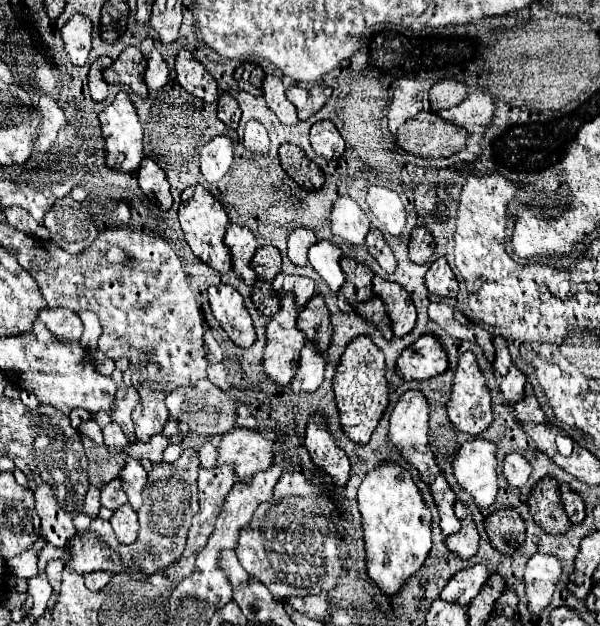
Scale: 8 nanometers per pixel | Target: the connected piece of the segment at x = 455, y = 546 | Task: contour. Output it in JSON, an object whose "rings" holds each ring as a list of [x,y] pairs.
{"rings":[[[456,502],[454,510],[456,510],[458,520],[462,522],[462,528],[460,528],[458,534],[452,534],[452,536],[446,538],[446,548],[450,552],[458,554],[462,560],[468,560],[478,552],[480,536],[478,536],[478,530],[474,526],[474,520],[472,520],[472,514],[470,514],[468,506],[462,504],[462,502]]]}

